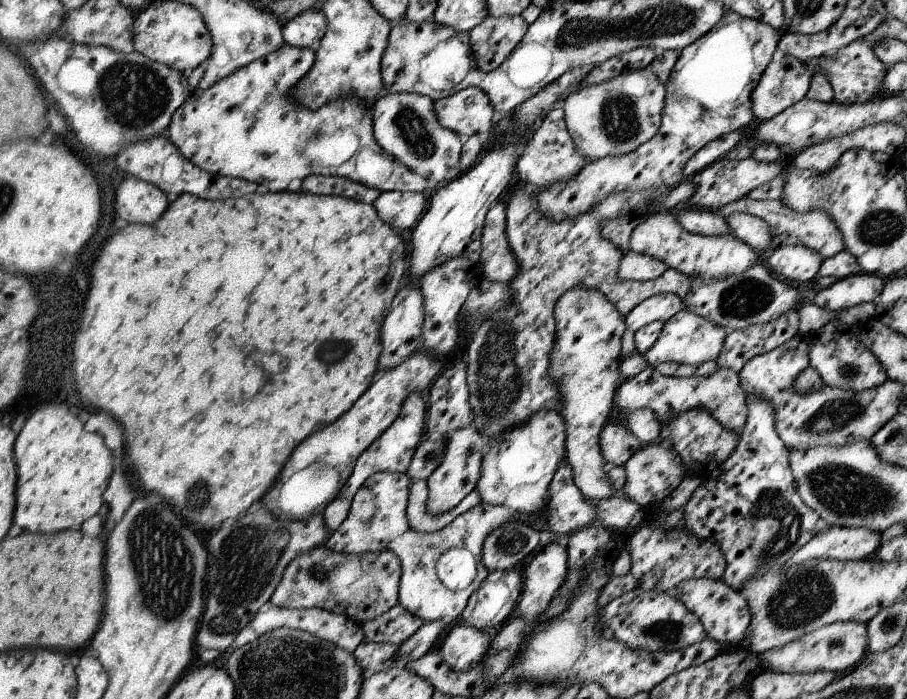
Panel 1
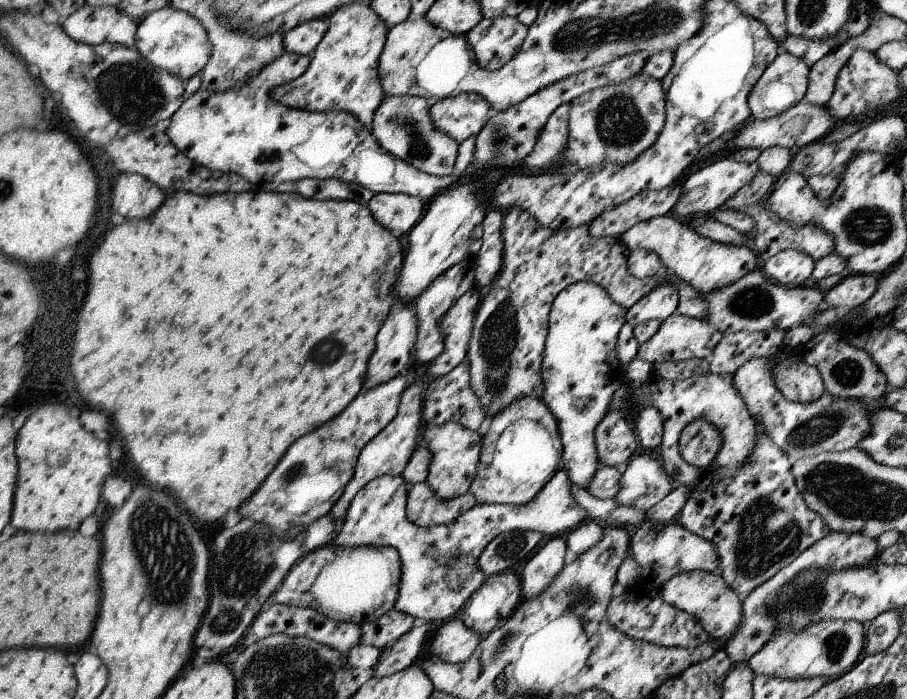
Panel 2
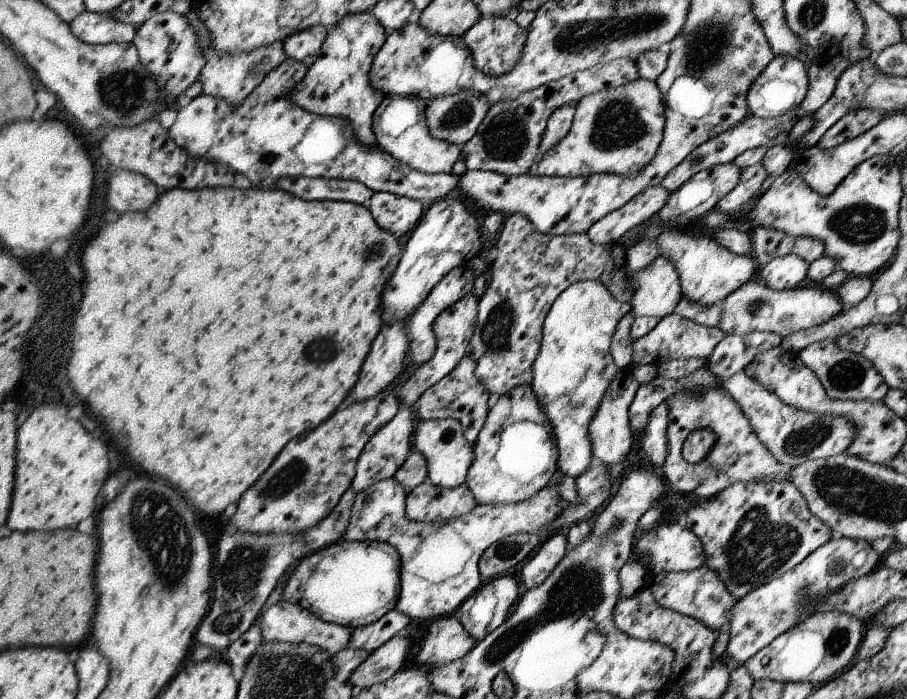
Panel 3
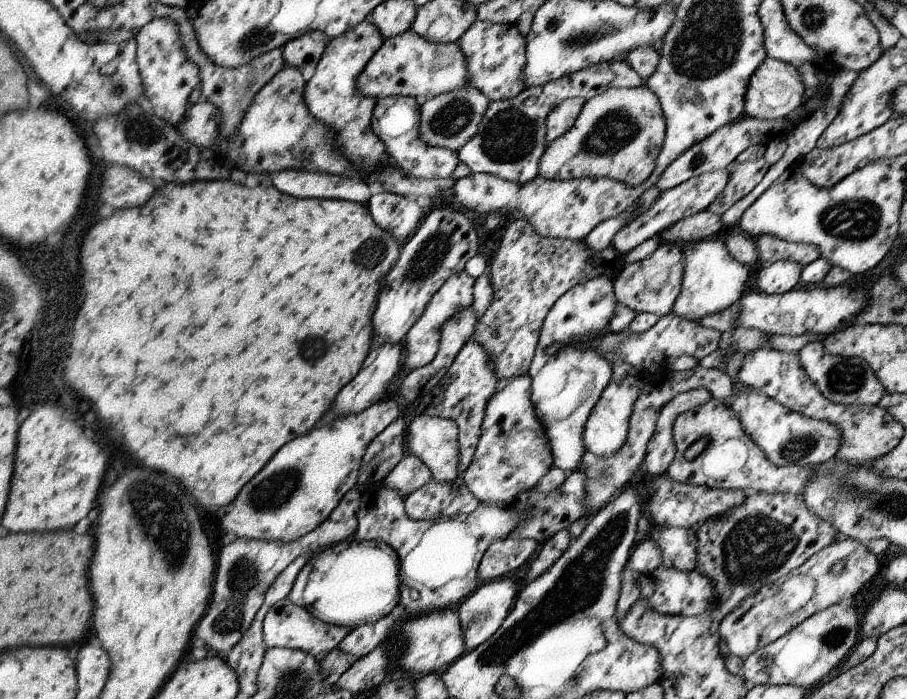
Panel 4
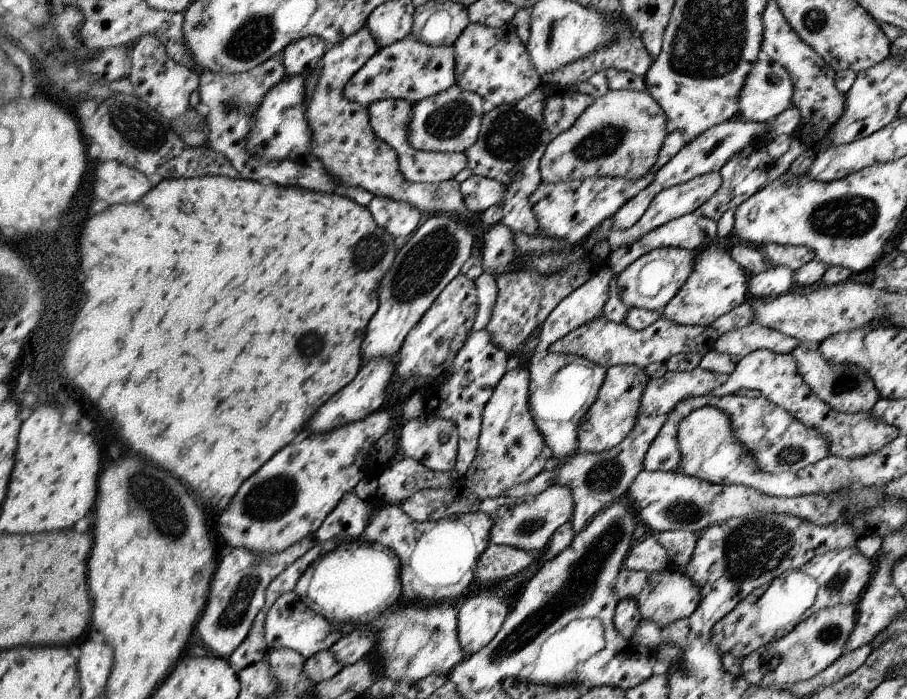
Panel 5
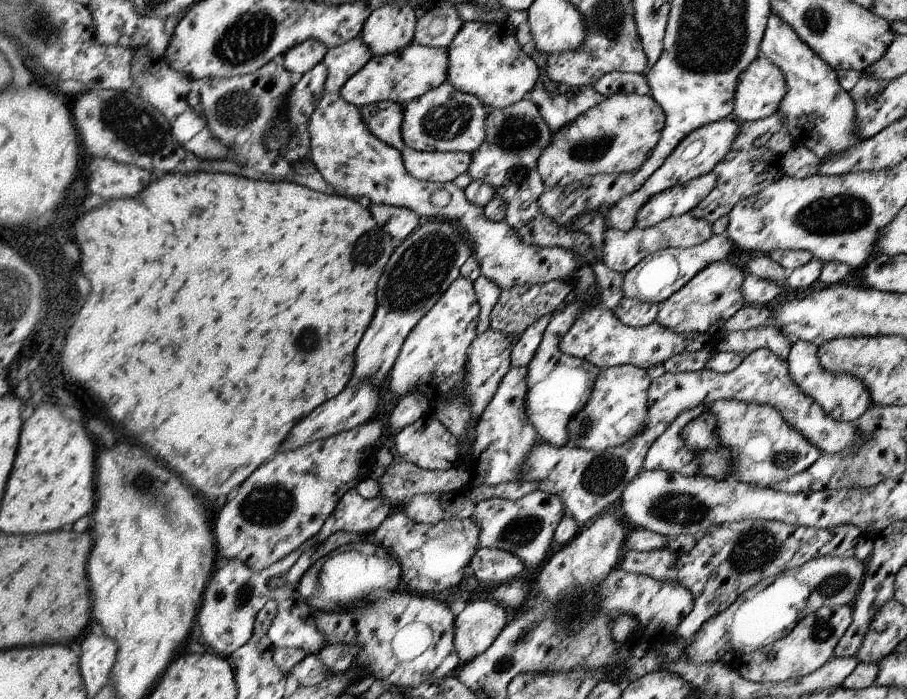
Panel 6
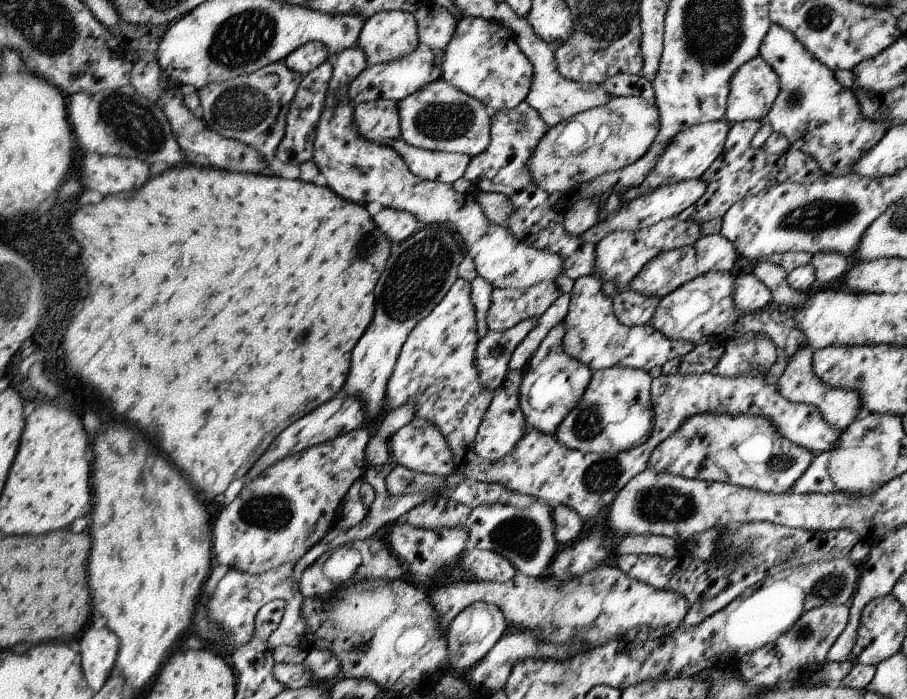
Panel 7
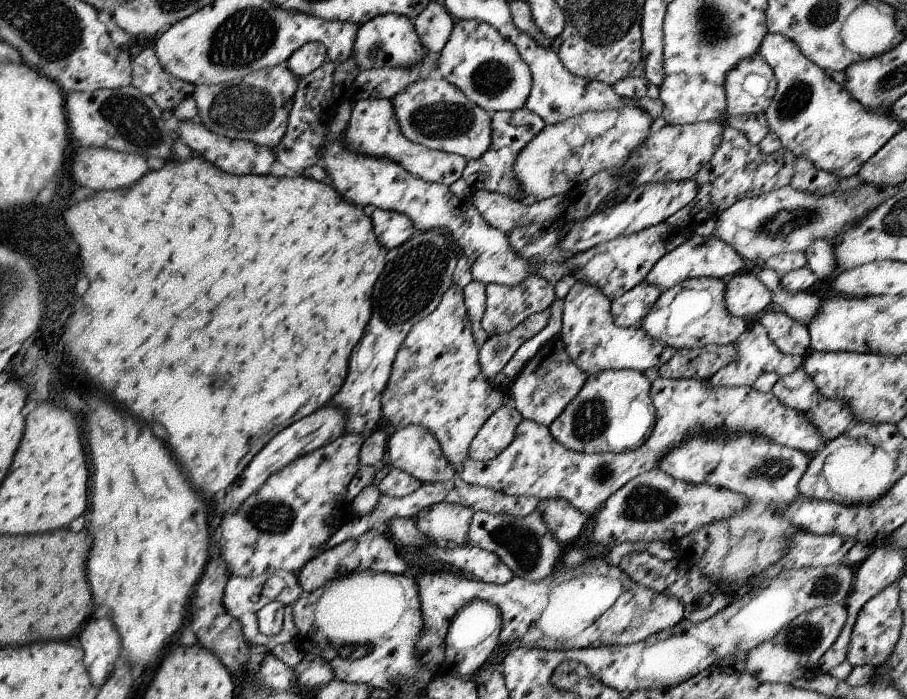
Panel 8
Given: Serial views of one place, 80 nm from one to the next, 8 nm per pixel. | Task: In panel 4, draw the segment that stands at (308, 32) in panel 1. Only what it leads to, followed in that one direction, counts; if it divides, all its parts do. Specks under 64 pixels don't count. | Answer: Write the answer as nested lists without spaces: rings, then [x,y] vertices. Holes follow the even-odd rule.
[[[312,31],[288,41],[282,47],[286,66],[300,69],[303,77],[309,81],[329,40],[324,31]]]

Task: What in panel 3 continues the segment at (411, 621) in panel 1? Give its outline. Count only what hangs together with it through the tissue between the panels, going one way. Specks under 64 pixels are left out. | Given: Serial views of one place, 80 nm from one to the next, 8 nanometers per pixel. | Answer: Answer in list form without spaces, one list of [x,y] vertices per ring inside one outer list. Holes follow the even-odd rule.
[[[394,608],[383,614],[382,618],[379,618],[373,624],[354,628],[348,647],[369,653],[374,652],[389,638],[396,636],[410,621],[409,616]]]

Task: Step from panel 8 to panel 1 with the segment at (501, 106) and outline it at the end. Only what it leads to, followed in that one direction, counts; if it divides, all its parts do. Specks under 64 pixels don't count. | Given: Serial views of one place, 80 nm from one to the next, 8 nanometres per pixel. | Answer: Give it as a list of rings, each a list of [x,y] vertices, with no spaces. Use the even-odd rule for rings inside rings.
[[[490,15],[474,29],[469,31],[469,46],[474,54],[474,60],[481,71],[498,69],[504,61],[522,44],[523,38],[530,28],[527,20],[522,15],[492,17]]]

